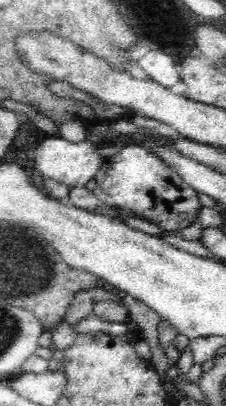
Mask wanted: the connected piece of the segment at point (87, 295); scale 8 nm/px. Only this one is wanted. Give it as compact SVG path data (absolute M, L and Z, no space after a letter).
M104 286L78 291L74 295L74 303L70 304L70 311L66 311L66 322L71 326L75 326L80 320L86 319L88 315L93 314L94 303L105 300L124 304L122 296L112 295L109 291L104 290Z

